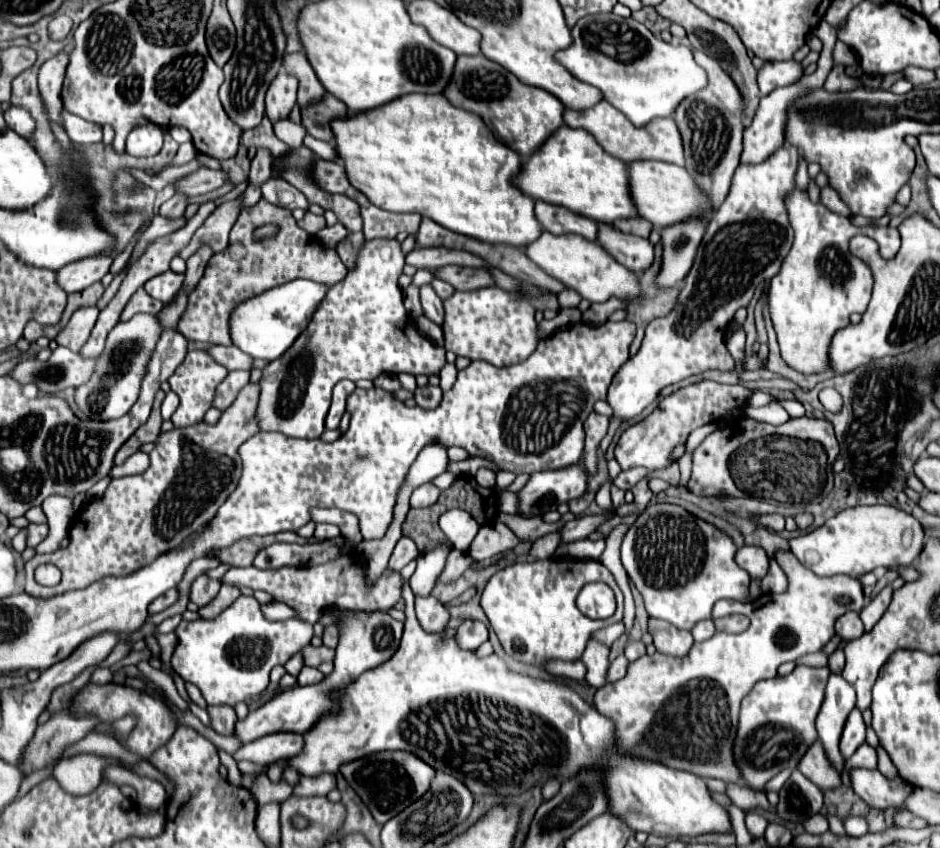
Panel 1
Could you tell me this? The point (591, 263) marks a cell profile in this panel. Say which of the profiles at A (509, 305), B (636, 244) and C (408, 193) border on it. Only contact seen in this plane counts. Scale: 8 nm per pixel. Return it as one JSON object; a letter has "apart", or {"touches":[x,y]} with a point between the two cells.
{"A":"apart","B":{"touches":[616,260]},"C":{"touches":[535,239]}}

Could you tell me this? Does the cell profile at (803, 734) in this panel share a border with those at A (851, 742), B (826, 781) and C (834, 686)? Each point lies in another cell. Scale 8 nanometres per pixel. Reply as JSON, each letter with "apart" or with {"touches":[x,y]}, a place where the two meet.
{"A":"apart","B":{"touches":[805,751]},"C":{"touches":[821,705]}}

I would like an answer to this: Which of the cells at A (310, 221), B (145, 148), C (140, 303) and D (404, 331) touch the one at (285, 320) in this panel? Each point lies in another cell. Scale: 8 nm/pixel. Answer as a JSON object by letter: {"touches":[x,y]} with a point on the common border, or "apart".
{"A":"apart","B":"apart","C":"apart","D":{"touches":[305,327]}}

